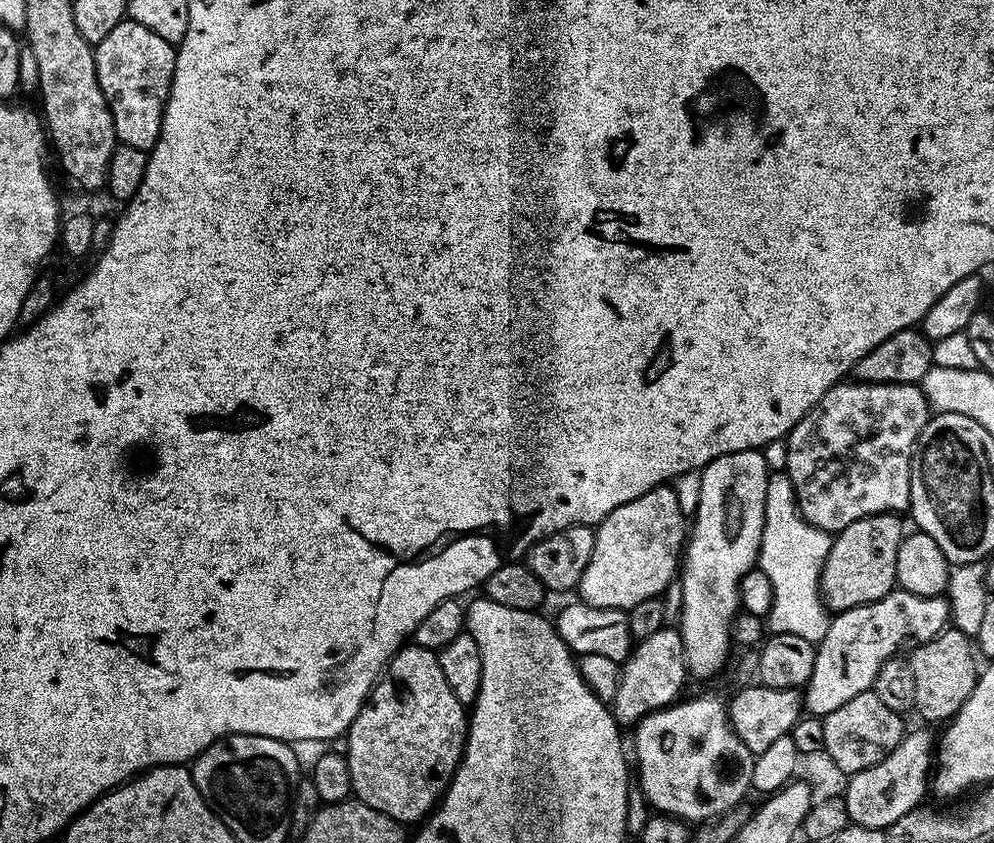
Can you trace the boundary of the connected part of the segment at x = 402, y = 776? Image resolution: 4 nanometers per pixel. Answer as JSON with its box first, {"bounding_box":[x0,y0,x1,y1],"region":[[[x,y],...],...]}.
{"bounding_box":[346,642,469,826],"region":[[[414,642],[401,648],[388,661],[386,671],[376,681],[376,687],[372,689],[346,733],[346,755],[355,799],[362,804],[369,804],[391,820],[400,821],[404,826],[423,821],[444,797],[456,767],[464,757],[469,723],[469,713],[465,705],[454,698],[454,690],[450,690],[442,674],[442,666],[438,666],[436,652]]]}

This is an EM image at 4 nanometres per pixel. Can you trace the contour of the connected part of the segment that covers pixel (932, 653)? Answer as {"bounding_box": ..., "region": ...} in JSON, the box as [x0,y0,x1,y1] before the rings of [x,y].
{"bounding_box":[910,626,978,720],"region":[[[949,626],[930,642],[917,643],[912,650],[910,659],[914,670],[915,715],[920,715],[924,720],[951,720],[966,698],[970,698],[976,685],[978,652],[973,637],[960,632],[955,626]]]}

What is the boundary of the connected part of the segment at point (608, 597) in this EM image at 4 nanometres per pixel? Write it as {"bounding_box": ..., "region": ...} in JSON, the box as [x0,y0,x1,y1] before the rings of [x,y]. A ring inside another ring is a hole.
{"bounding_box":[579,486,686,610],"region":[[[661,486],[650,490],[642,494],[642,498],[634,498],[634,502],[618,506],[618,510],[600,521],[596,528],[594,554],[590,554],[590,566],[586,566],[586,574],[582,574],[580,579],[579,599],[599,608],[630,610],[638,606],[638,602],[646,602],[646,598],[660,596],[666,591],[668,584],[677,579],[685,547],[686,517],[682,514],[682,506],[678,506],[675,487]]]}

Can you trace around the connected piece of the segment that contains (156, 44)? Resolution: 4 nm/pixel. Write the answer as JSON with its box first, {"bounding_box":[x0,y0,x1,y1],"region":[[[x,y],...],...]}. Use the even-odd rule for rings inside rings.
{"bounding_box":[94,18,176,152],"region":[[[125,18],[106,34],[106,38],[102,38],[100,44],[95,45],[94,51],[98,86],[102,86],[102,94],[106,94],[117,141],[151,152],[160,141],[162,118],[176,69],[176,48],[166,42],[166,38],[158,38],[154,30],[146,30],[146,26]]]}

